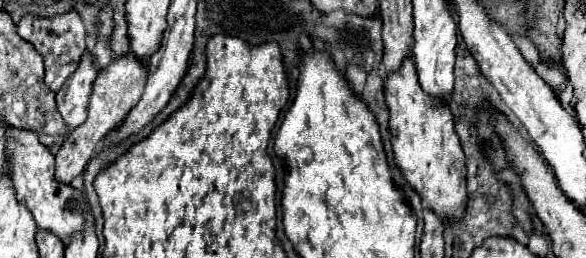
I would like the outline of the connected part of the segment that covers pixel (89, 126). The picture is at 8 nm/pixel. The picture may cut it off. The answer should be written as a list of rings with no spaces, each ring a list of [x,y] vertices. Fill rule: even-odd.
[[[124,54],[120,58],[114,58],[110,62],[110,66],[98,74],[98,78],[94,80],[94,90],[90,94],[90,106],[88,106],[88,118],[82,126],[78,126],[60,146],[60,150],[56,152],[56,172],[54,176],[58,178],[58,182],[74,182],[82,172],[84,166],[88,164],[88,160],[92,158],[92,154],[96,152],[96,148],[102,144],[102,140],[114,130],[118,128],[118,124],[126,118],[126,114],[138,104],[138,98],[144,92],[146,86],[146,66],[134,58],[134,54]]]

